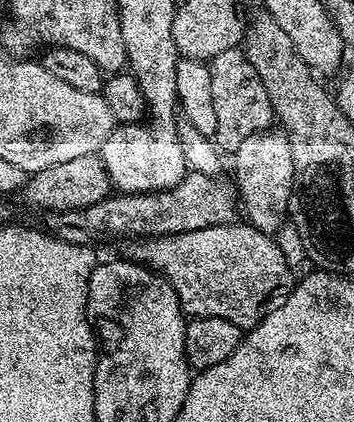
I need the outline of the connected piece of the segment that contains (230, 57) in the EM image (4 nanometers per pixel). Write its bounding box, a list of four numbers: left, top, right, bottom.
[208,48,275,151]

